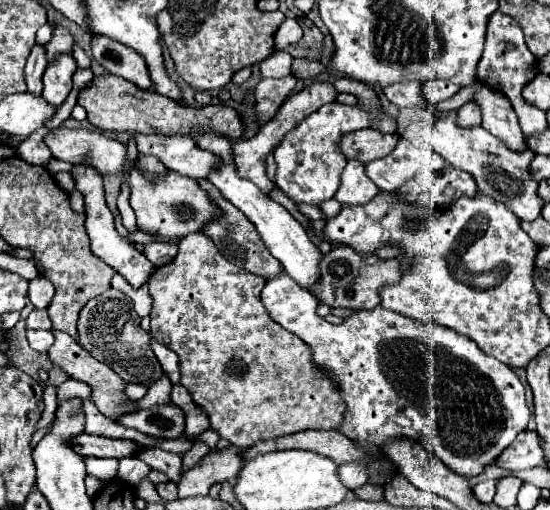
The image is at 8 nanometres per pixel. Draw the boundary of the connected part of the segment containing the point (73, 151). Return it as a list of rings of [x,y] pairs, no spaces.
[[[60,127],[60,129],[52,129],[48,131],[48,135],[44,137],[44,143],[50,147],[52,155],[56,159],[68,161],[68,163],[94,163],[94,167],[98,167],[98,171],[102,171],[102,175],[118,175],[120,179],[126,177],[124,173],[124,163],[126,163],[126,147],[122,143],[118,143],[116,139],[110,139],[106,135],[102,135],[100,131],[92,131],[92,129],[68,129],[68,127]]]

